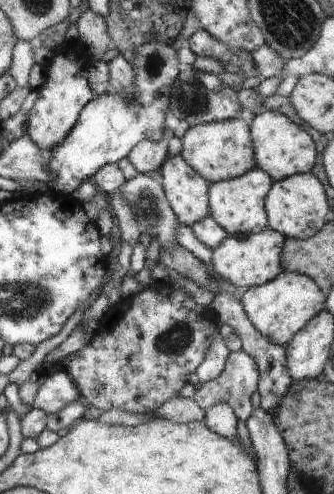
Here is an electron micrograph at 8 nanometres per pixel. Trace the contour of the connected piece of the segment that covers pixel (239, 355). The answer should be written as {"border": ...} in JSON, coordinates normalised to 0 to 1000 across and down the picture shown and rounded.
{"border":[[[731,709],[692,711],[680,723],[674,745],[650,765],[611,773],[584,787],[581,812],[599,828],[617,832],[626,824],[659,814],[692,820],[713,848],[737,852],[760,820],[754,820],[751,800],[769,789],[775,777],[775,747],[757,723],[749,723]]]}

